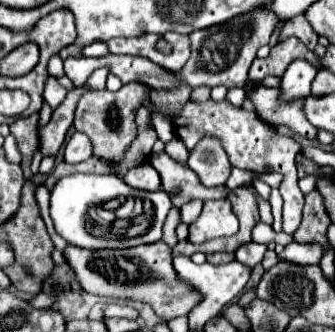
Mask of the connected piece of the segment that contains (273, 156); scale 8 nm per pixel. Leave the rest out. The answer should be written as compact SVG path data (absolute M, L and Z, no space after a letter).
M210 99L206 103L186 103L180 117L174 121L174 125L176 125L176 133L180 135L180 139L184 141L184 145L190 151L192 151L192 147L196 147L196 143L204 135L216 135L216 139L220 139L220 143L224 143L224 151L230 157L232 167L250 169L250 171L258 171L258 173L280 173L284 177L278 187L284 197L282 229L290 235L298 229L298 225L302 221L304 195L298 187L296 163L294 163L294 157L300 151L300 145L292 137L278 135L276 129L262 123L254 111L248 113L244 109L238 109L238 107L230 105L226 99L220 103L214 103Z

